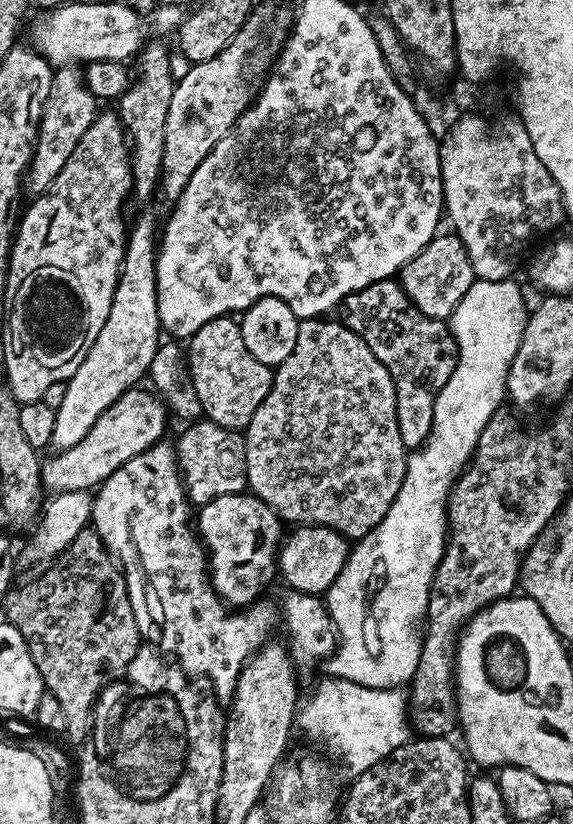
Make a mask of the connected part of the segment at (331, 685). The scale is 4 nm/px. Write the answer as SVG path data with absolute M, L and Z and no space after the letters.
M323 677L316 690L297 707L293 729L324 740L340 754L352 776L364 773L411 739L408 698L401 689L359 686L348 679Z

